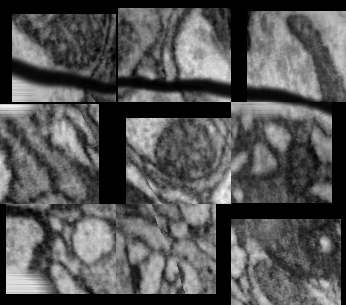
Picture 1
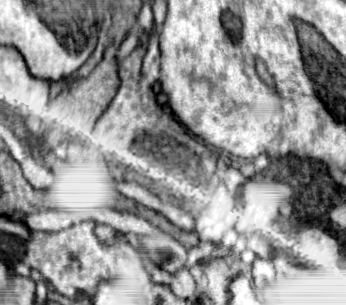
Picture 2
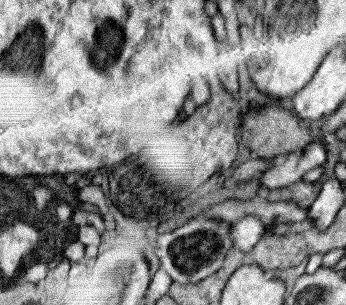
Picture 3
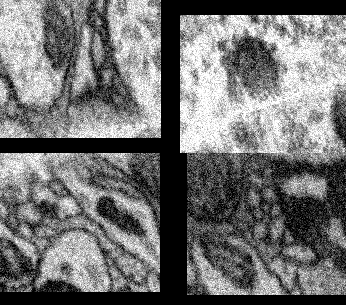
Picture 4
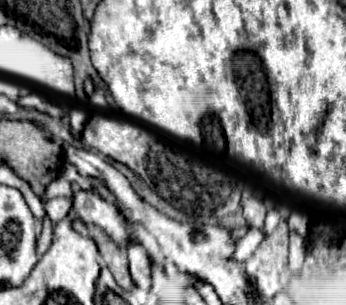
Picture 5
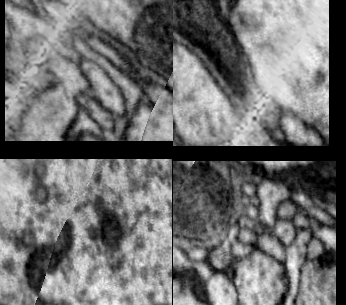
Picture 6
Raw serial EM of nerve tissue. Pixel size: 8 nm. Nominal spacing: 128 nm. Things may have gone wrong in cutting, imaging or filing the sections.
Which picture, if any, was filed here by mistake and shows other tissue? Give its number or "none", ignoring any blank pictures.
none

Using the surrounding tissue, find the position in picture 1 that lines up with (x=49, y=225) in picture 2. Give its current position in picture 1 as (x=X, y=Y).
(x=59, y=204)

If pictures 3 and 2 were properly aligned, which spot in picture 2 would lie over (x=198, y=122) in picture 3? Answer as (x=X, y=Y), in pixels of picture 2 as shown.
(x=127, y=111)

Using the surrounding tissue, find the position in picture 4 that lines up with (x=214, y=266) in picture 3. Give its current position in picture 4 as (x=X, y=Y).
(x=121, y=237)

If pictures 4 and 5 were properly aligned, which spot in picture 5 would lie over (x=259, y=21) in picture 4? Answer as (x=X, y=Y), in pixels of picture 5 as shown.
(x=250, y=17)

